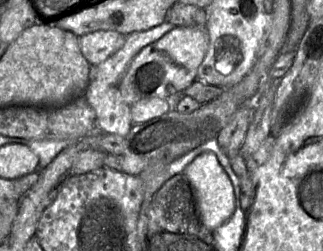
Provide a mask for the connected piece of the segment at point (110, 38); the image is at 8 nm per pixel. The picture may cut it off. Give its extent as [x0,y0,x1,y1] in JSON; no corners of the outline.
[78,31,126,66]

